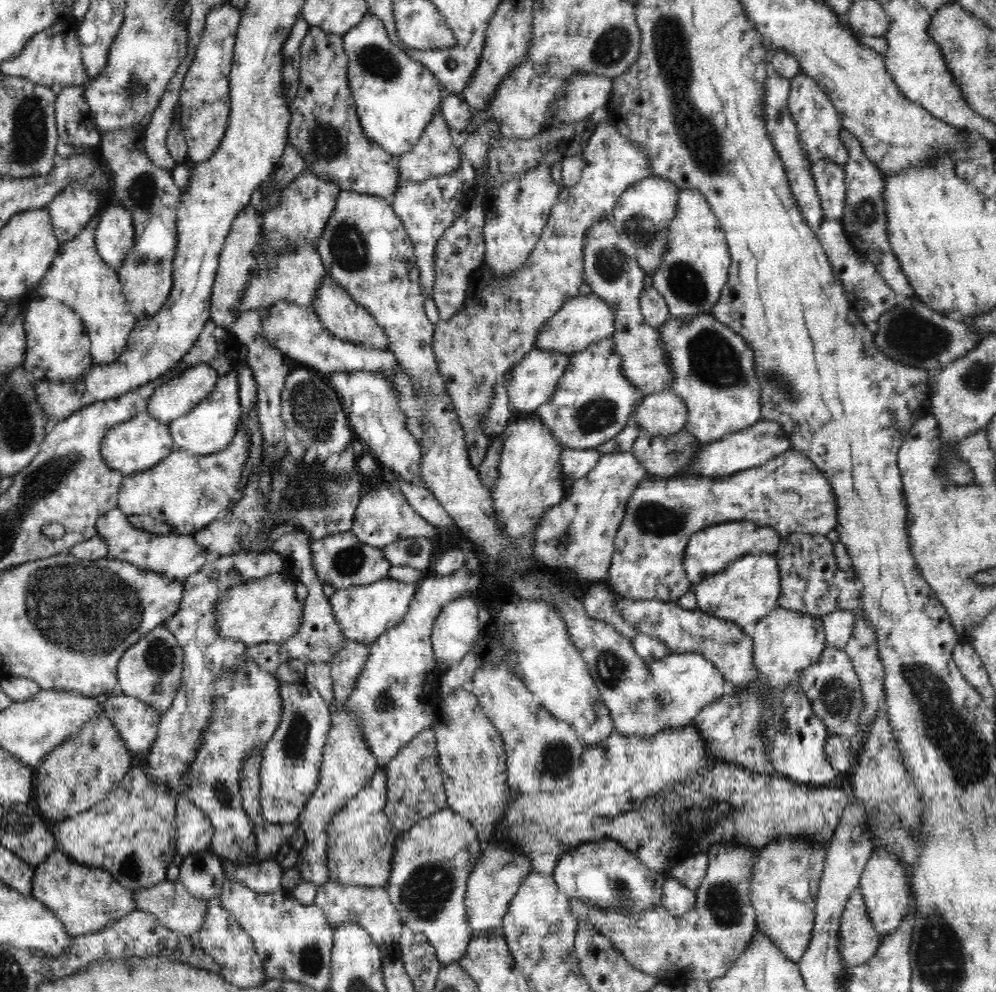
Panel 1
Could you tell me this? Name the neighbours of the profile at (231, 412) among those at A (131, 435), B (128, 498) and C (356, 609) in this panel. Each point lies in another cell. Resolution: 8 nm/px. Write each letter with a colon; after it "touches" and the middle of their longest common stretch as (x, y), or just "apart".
A: touches (171, 437)
B: touches (235, 428)
C: apart

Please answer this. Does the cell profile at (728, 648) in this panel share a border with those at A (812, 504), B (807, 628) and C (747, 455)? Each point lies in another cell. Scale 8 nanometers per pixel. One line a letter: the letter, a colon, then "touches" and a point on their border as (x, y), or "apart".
A: touches (648, 599)
B: touches (753, 653)
C: apart

